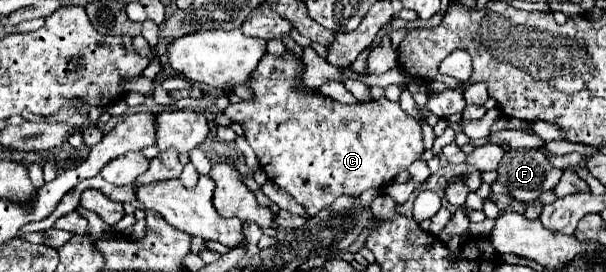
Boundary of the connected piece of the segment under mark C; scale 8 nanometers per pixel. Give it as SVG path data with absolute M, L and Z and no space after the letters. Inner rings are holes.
M285 51L283 55L267 53L267 57L259 61L247 85L253 91L253 99L229 105L223 115L235 119L243 127L245 139L255 151L267 177L301 203L311 217L321 209L327 209L341 195L357 199L367 189L383 189L399 171L407 169L425 151L421 139L423 121L407 115L397 101L381 97L367 103L345 105L305 87L303 73L305 63L293 51Z

